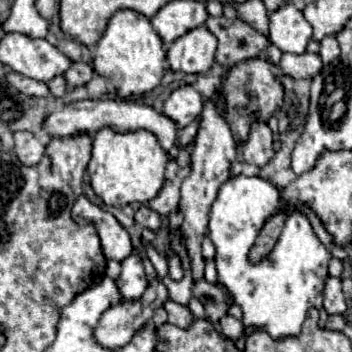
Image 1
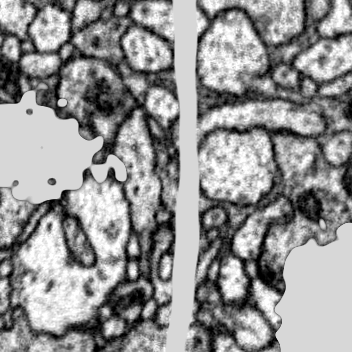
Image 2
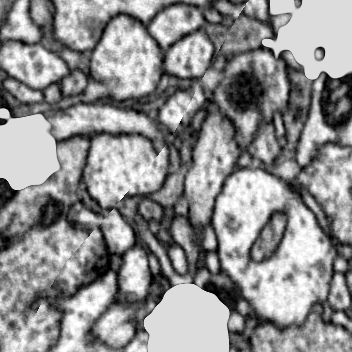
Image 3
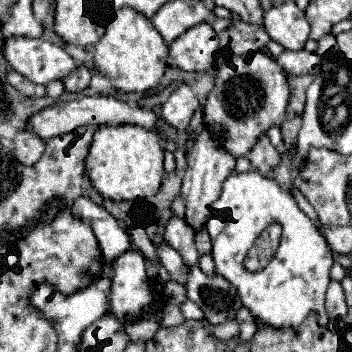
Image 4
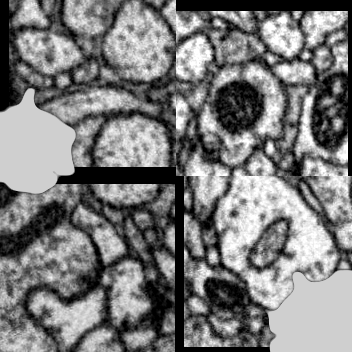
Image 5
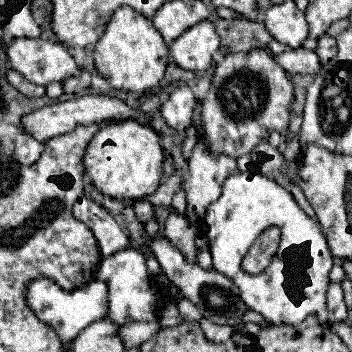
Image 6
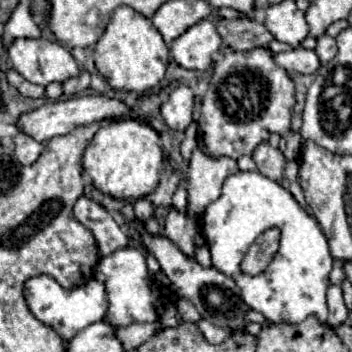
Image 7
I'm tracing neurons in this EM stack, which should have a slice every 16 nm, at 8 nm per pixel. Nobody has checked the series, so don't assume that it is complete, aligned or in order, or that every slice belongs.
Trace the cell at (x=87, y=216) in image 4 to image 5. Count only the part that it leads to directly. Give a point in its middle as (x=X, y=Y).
(x=111, y=246)

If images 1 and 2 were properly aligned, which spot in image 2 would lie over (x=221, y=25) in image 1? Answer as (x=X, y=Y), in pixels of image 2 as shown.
(x=116, y=25)

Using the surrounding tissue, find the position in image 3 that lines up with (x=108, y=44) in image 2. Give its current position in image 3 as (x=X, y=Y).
(x=234, y=38)

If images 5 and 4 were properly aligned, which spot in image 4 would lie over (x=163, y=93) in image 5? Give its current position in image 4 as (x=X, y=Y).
(x=155, y=102)

